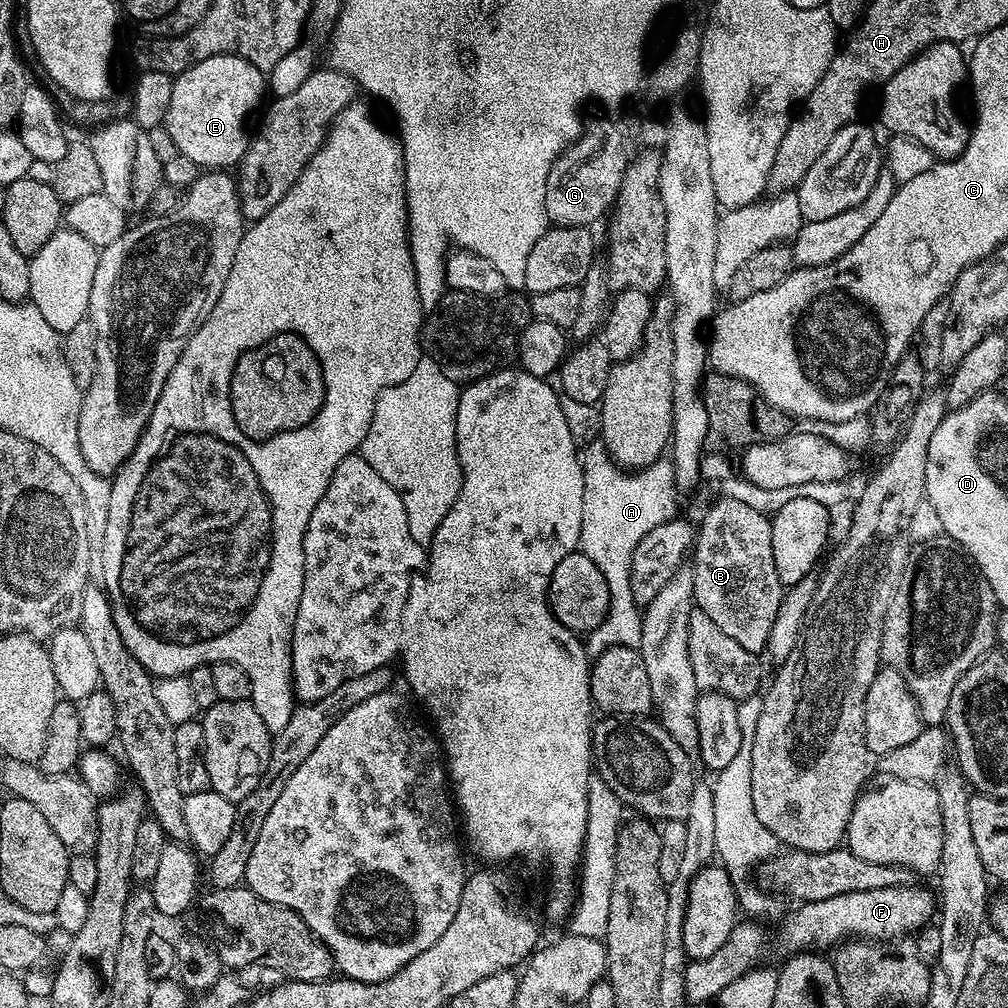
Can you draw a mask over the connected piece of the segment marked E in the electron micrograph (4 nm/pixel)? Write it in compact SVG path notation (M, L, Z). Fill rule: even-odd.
M215 56L214 58L206 58L202 62L198 62L194 66L190 66L186 71L179 73L173 79L172 93L170 94L170 110L166 110L166 118L164 119L163 128L170 134L170 138L174 138L174 146L177 153L181 157L185 156L192 164L201 164L201 169L204 170L228 170L232 167L239 165L240 161L244 159L244 154L248 150L250 143L250 132L244 129L244 123L248 120L248 115L255 110L260 104L260 99L264 96L264 88L266 92L266 76L259 68L256 68L250 62L246 62L237 56Z

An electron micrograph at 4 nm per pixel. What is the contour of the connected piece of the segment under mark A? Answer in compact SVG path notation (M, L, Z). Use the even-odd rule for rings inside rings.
M596 442L588 449L583 449L582 463L584 466L584 493L582 494L582 534L580 535L579 551L586 554L586 558L590 558L590 562L594 562L594 566L598 566L598 570L602 570L602 578L606 578L606 586L610 586L610 610L606 614L606 618L602 622L602 626L598 626L593 632L587 633L586 636L586 651L589 657L595 658L603 654L610 646L628 646L636 648L642 638L642 615L641 605L634 602L634 594L632 593L632 583L630 582L630 570L632 569L632 559L634 558L634 550L638 546L638 542L642 542L642 538L646 538L646 534L650 534L650 530L654 530L654 526L662 526L662 522L673 519L677 515L676 512L676 495L678 489L676 487L676 475L672 469L671 459L661 458L653 462L648 468L639 470L625 470L608 455L607 448L603 443Z

